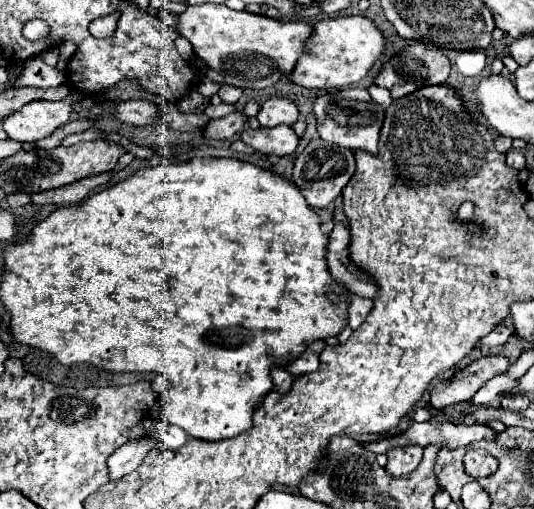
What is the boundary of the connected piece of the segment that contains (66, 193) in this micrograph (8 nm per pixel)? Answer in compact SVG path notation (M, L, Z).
M107 172L107 174L99 174L99 176L89 176L89 178L83 178L83 180L77 180L73 184L67 184L67 186L61 186L61 188L55 188L55 190L47 190L47 192L39 192L39 194L33 194L31 196L31 202L37 204L37 206L43 206L43 204L55 204L55 206L67 206L67 204L75 204L79 200L83 200L91 190L95 190L97 186L109 182L113 174Z

